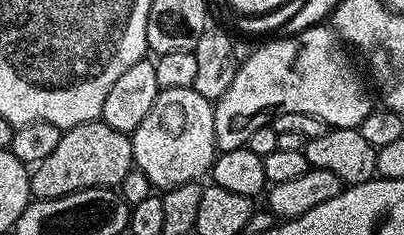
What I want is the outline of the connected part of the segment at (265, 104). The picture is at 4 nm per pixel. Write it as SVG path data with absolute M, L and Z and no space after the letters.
M319 25L292 36L275 38L271 43L258 45L247 60L238 64L238 72L236 77L232 77L232 85L228 85L228 89L214 103L214 128L219 152L245 147L248 137L252 137L256 129L267 126L275 115L308 113L312 117L320 117L320 121L324 121L331 129L357 128L372 109L370 95L366 92L357 69L350 64L350 59L346 56L347 48L338 38L338 32L333 26Z

